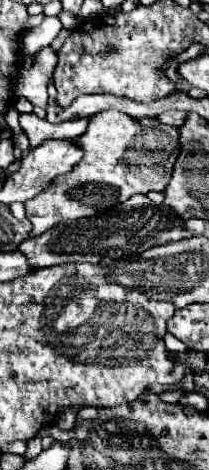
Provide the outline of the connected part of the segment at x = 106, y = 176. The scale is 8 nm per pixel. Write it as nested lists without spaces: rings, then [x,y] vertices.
[[[117,109],[89,117],[87,131],[77,139],[77,147],[83,151],[83,159],[77,169],[57,177],[57,183],[49,185],[45,193],[25,201],[27,219],[33,223],[31,237],[41,235],[49,227],[67,219],[105,213],[135,193],[163,191],[173,173],[173,163],[179,153],[177,145],[177,129],[163,125],[153,117],[133,119]]]

